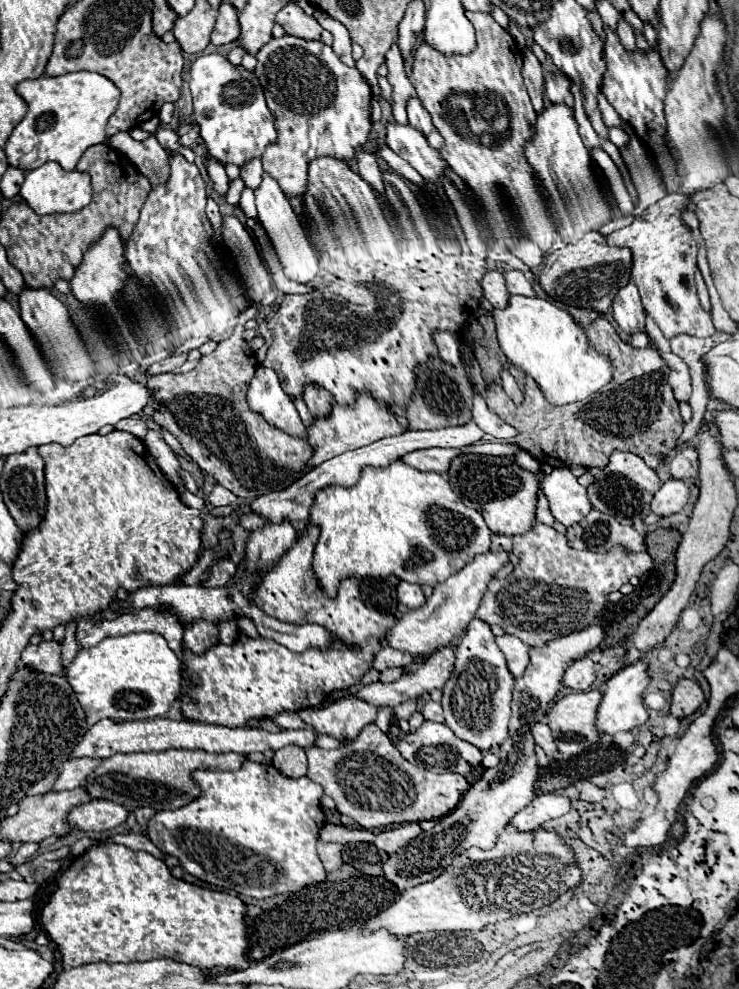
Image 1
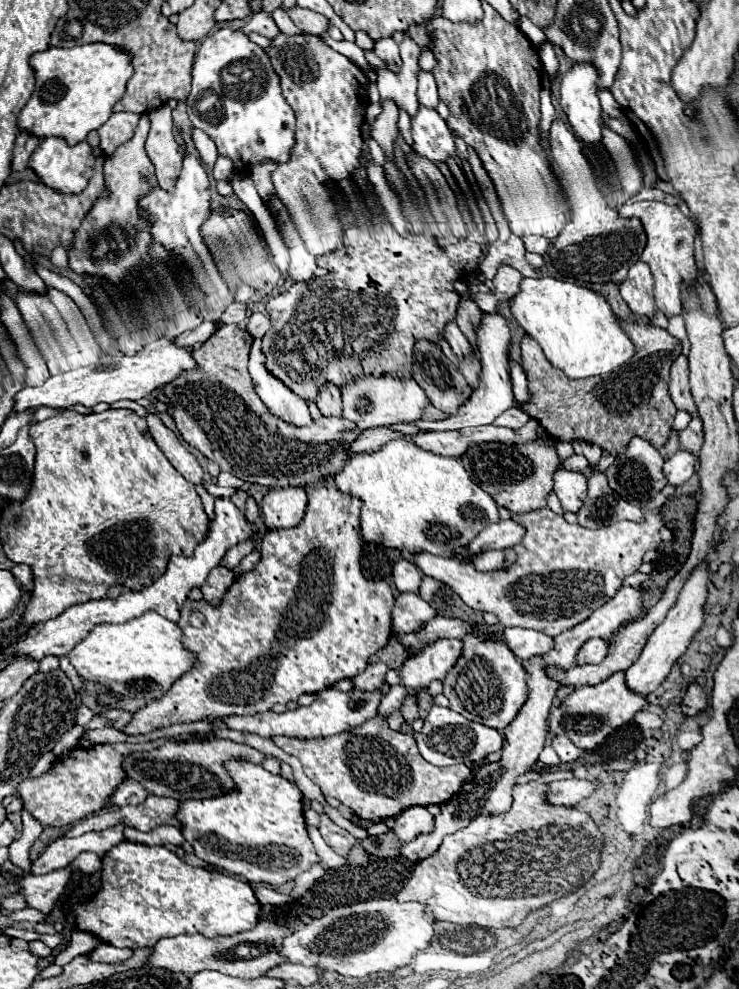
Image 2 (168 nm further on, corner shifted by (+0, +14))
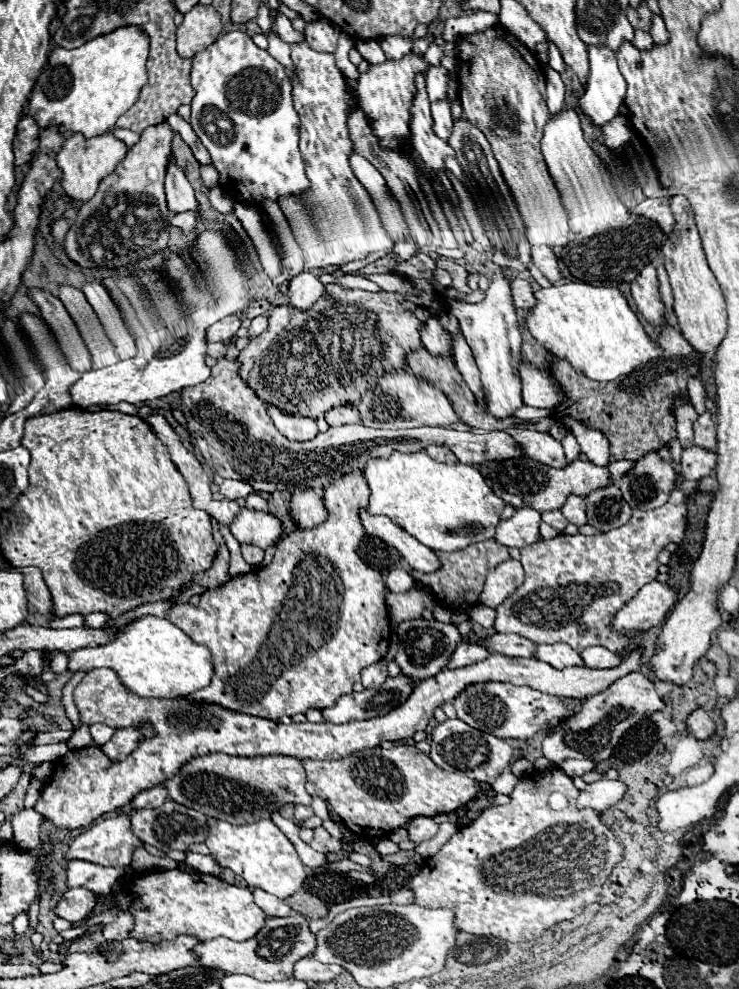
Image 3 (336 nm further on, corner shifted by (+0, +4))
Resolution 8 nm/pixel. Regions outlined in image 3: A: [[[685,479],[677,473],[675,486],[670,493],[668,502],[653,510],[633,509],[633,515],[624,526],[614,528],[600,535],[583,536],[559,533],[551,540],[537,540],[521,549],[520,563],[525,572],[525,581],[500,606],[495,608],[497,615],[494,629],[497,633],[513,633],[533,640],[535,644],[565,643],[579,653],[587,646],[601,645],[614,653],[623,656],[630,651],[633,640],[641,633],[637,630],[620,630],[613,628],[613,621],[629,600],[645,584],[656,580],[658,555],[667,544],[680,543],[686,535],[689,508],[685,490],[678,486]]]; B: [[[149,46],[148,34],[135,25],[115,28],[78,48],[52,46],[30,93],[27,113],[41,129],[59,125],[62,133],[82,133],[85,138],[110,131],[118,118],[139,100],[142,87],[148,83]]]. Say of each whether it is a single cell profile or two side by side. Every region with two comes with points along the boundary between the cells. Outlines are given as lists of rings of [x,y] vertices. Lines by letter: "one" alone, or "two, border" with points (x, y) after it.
A: one
B: one

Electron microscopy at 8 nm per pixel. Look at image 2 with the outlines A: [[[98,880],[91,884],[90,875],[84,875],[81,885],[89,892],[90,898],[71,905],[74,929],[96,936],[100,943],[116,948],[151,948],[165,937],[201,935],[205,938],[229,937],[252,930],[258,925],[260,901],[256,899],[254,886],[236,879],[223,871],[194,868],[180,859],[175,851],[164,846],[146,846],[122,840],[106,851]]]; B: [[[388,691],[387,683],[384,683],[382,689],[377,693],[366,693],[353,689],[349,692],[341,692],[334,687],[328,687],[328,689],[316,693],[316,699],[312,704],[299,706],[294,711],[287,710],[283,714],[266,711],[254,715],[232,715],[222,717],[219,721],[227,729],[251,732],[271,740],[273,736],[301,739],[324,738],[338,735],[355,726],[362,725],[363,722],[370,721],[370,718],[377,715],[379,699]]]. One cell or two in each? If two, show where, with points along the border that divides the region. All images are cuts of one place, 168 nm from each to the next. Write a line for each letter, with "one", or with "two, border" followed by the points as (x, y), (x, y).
A: one
B: one

